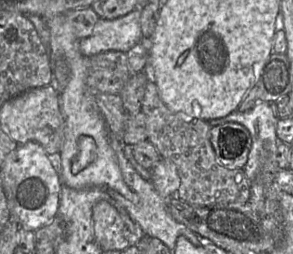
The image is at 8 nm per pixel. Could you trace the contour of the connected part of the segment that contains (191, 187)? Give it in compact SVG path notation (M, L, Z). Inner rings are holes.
M151 79L146 85L141 111L145 114L147 140L155 146L161 158L170 160L177 167L181 182L176 197L197 207L248 202L251 182L244 168L227 168L219 163L210 141L209 121L171 111L162 101L157 85Z

